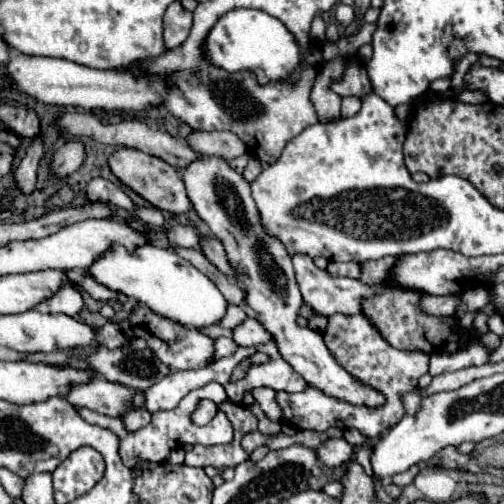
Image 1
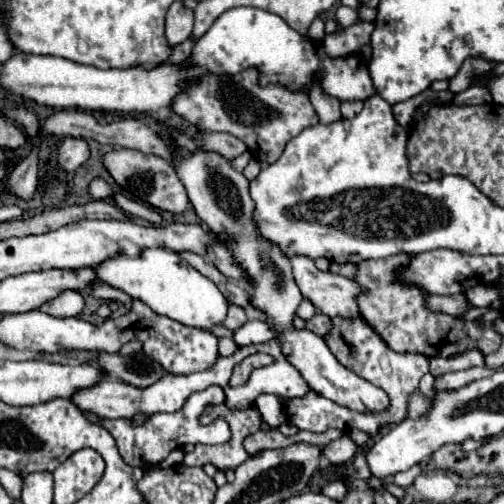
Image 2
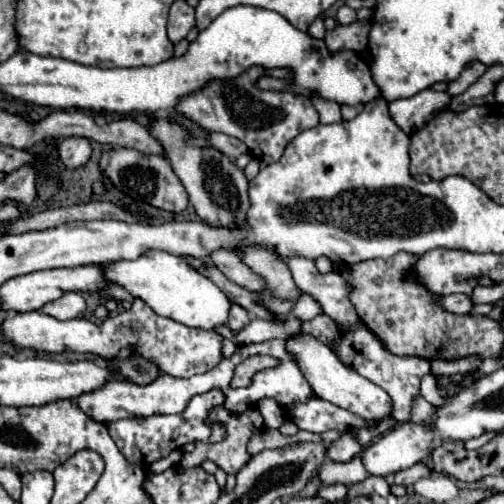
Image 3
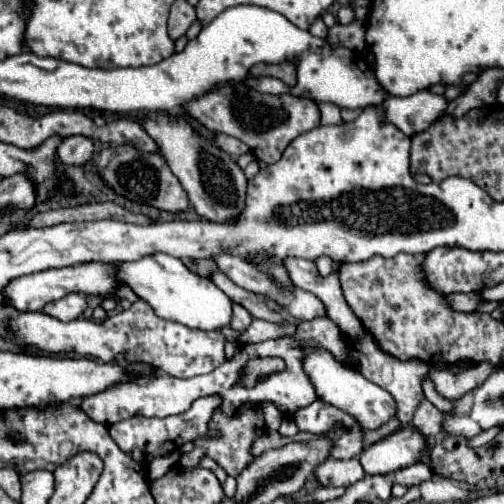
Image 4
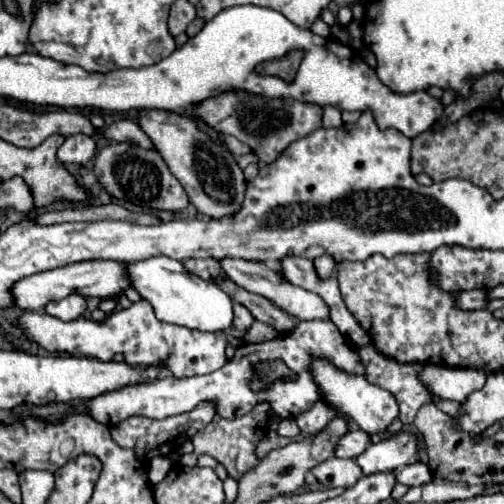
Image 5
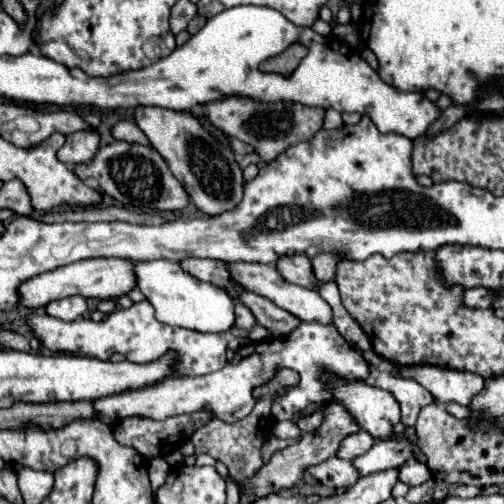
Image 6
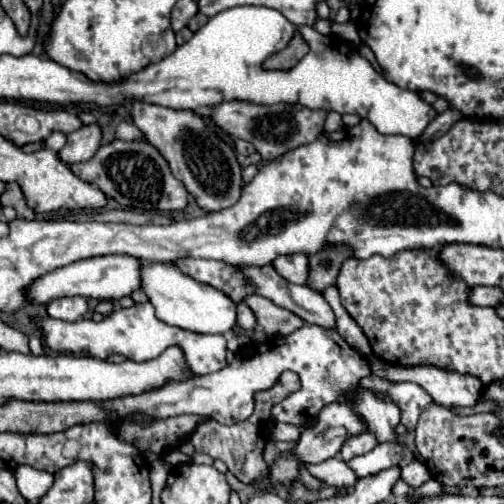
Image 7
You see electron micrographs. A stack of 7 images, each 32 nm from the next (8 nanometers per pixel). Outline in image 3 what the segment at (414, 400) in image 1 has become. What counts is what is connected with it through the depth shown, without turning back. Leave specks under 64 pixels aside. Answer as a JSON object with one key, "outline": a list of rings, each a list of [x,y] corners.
{"outline":[[[422,396],[416,398],[416,404],[412,408],[412,420],[416,424],[424,424],[428,428],[434,428],[434,422],[436,422],[436,408],[426,402]]]}

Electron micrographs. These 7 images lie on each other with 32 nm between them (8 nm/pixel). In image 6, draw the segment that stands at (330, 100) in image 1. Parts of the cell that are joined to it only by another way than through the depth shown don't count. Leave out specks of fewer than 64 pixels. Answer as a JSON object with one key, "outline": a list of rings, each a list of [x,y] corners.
{"outline":[[[326,110],[326,118],[324,118],[324,128],[326,130],[336,130],[342,126],[342,118],[340,118],[340,112],[336,110]]]}

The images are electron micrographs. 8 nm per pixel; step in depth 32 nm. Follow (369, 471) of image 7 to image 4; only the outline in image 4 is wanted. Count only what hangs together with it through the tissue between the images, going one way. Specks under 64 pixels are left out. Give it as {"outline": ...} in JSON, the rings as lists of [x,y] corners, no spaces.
{"outline":[[[400,428],[388,438],[364,448],[360,464],[366,474],[392,474],[420,460],[426,446],[424,436],[414,428]]]}

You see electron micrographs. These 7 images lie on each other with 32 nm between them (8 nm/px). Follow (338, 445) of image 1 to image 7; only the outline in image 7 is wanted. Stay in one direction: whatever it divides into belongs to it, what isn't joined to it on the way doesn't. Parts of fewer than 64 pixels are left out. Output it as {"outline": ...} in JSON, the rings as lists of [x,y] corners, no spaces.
{"outline":[[[362,432],[360,436],[354,436],[352,440],[344,442],[344,448],[342,448],[340,456],[342,456],[342,460],[350,460],[354,456],[370,452],[376,444],[378,444],[378,440],[376,440],[376,436],[372,432]]]}

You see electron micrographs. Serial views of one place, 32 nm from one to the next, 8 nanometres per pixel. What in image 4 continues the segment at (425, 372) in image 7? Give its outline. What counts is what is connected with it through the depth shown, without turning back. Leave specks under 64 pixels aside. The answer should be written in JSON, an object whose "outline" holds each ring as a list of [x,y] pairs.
{"outline":[[[480,364],[480,366],[470,366],[462,372],[450,372],[450,370],[438,370],[430,366],[428,378],[434,382],[434,388],[440,396],[448,400],[460,400],[464,394],[470,390],[482,386],[482,382],[492,374],[492,364]]]}

